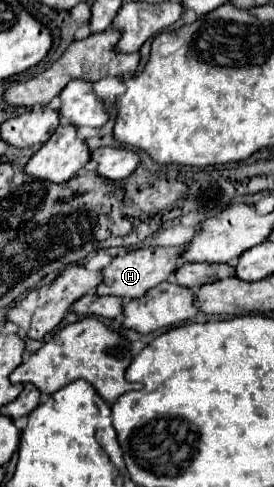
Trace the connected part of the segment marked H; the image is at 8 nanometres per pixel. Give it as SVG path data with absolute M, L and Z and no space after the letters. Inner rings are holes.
M151 246L151 248L131 250L125 256L117 256L107 268L103 268L103 282L97 288L97 294L113 294L119 298L141 298L151 288L169 280L175 274L181 254L183 254L183 248Z

